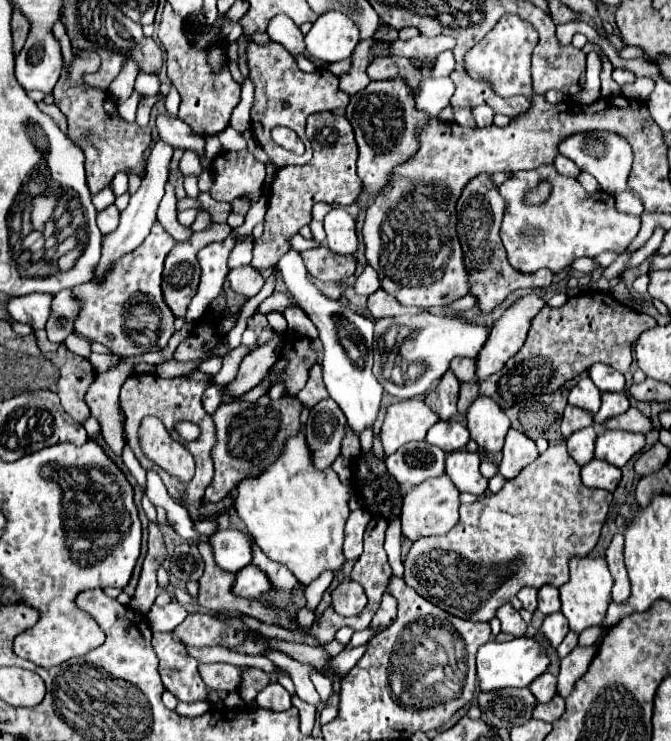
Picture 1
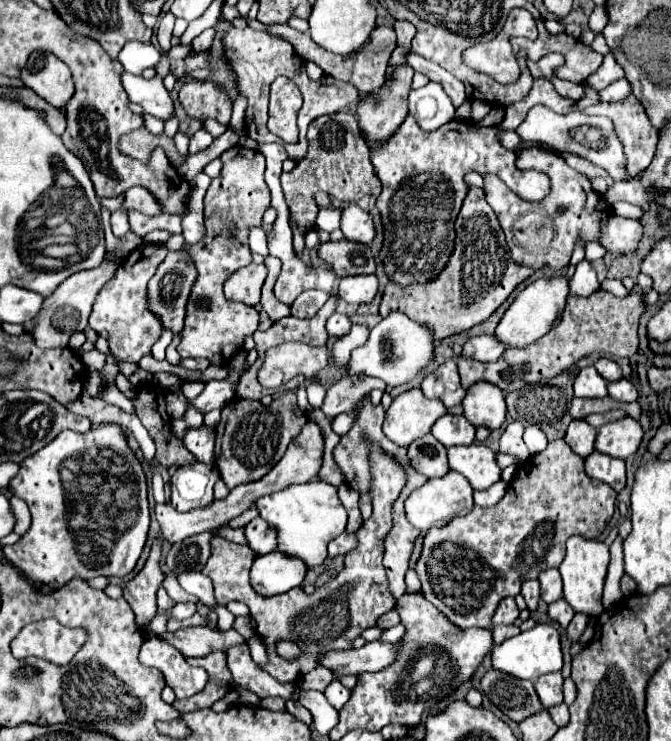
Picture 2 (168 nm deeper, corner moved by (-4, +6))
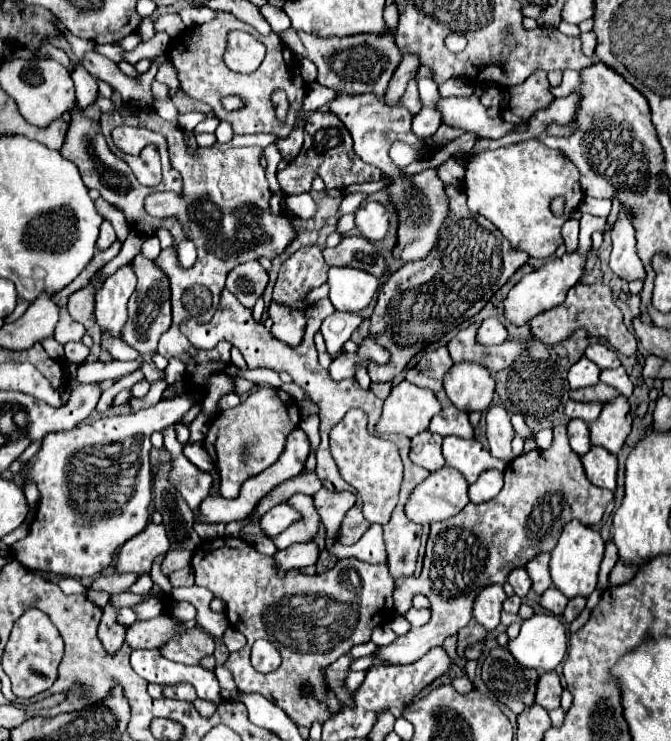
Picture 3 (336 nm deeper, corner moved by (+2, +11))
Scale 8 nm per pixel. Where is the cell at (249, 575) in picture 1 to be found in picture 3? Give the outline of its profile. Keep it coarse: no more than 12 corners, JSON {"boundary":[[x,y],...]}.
{"boundary":[[299,542],[275,554],[281,572],[313,566],[319,548]]}

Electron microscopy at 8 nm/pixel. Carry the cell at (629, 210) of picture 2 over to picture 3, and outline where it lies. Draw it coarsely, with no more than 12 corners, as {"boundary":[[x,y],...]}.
{"boundary":[[585,196],[579,204],[581,212],[607,216],[611,200]]}

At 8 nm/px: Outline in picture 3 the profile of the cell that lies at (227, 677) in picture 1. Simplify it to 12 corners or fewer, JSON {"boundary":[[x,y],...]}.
{"boundary":[[201,628],[173,636],[161,656],[199,664],[213,654],[213,636]]}

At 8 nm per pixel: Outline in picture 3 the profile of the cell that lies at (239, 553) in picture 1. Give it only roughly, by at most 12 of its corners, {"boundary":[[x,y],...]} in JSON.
{"boundary":[[289,502],[263,514],[261,526],[275,538],[301,514]]}

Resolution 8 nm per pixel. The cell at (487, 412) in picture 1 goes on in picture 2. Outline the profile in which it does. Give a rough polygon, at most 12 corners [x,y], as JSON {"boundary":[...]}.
{"boundary":[[487,381],[467,389],[463,415],[491,431],[505,423],[503,391]]}

